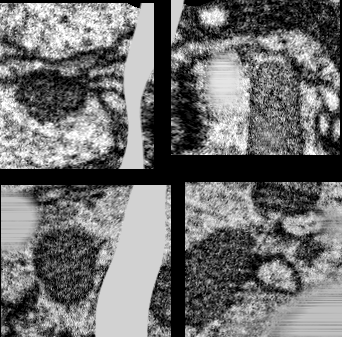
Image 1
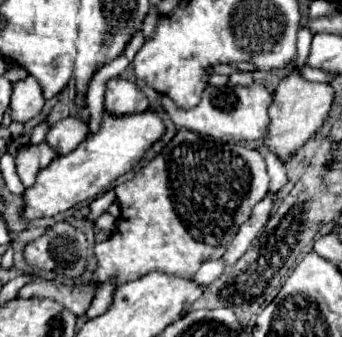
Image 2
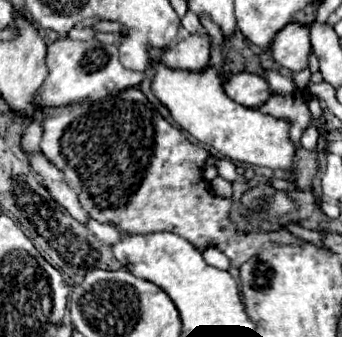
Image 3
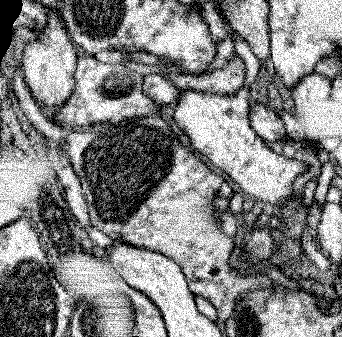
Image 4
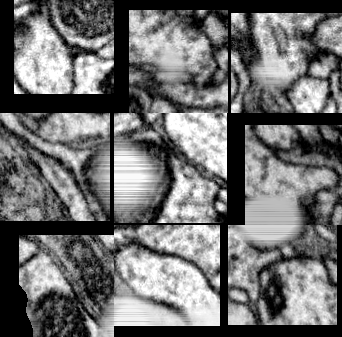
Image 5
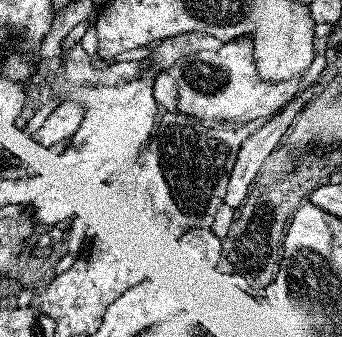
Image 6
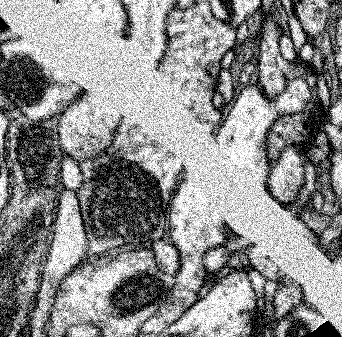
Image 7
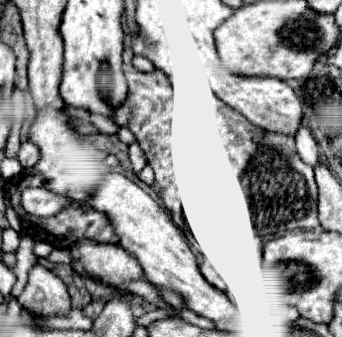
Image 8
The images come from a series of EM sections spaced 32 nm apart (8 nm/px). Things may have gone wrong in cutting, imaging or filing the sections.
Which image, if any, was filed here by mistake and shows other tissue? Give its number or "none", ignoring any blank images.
1

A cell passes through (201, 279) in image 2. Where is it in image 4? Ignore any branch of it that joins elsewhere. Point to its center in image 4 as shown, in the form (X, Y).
(100, 238)

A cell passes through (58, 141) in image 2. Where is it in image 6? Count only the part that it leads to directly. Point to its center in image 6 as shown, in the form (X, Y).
(62, 123)

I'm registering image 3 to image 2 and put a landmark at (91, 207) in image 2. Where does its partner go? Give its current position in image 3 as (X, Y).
(233, 167)

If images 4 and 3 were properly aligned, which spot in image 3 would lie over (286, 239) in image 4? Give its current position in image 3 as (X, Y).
(291, 194)

